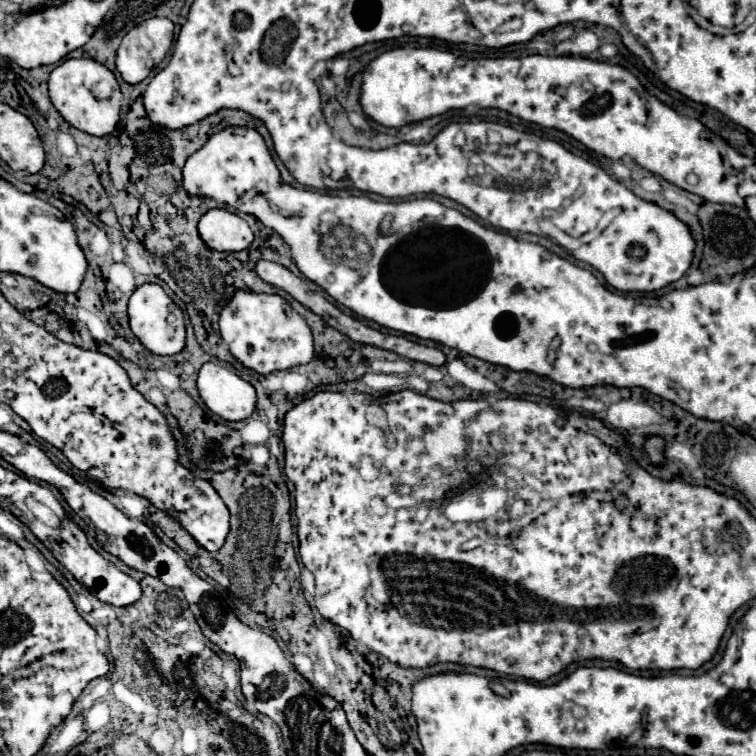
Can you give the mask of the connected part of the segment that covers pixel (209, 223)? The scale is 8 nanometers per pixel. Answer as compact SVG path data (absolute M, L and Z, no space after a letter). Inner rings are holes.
M208 210L198 222L198 232L202 240L218 252L240 252L254 240L250 226L228 210Z

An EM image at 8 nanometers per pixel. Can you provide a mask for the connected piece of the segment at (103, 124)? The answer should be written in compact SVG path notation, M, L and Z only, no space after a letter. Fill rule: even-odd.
M92 58L64 60L52 70L48 80L48 92L54 108L70 126L92 136L106 136L116 130L116 124L120 120L122 92L114 74L100 62Z

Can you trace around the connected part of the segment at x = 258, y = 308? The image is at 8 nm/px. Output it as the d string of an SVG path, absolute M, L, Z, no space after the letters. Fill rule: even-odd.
M236 290L230 302L220 312L220 336L228 344L232 356L244 364L246 368L266 376L274 370L288 370L298 364L308 364L314 358L314 344L312 344L312 332L306 320L278 294L264 294L264 292L250 292L250 290Z

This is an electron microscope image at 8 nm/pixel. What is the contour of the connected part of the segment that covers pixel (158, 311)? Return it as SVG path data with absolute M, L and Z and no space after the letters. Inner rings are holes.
M142 284L134 290L128 304L130 328L134 336L152 352L152 354L178 354L186 344L186 328L182 310L170 300L158 284Z

